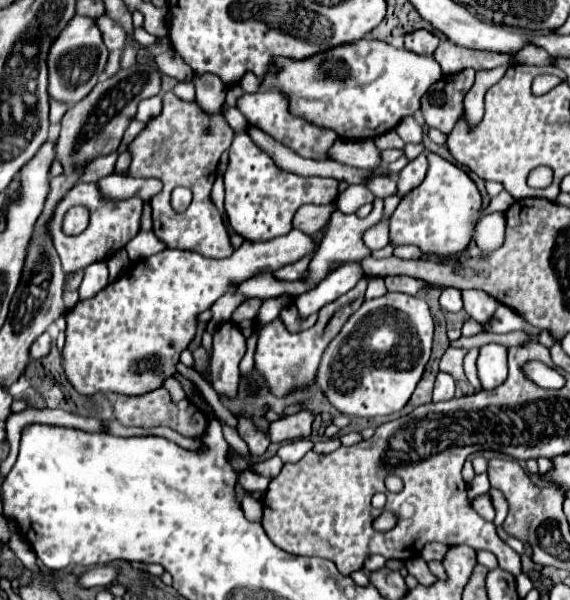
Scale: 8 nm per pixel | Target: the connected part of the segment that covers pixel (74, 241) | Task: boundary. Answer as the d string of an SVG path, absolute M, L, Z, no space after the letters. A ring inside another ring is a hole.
M77 183L57 203L57 207L47 223L47 235L51 237L53 247L59 253L63 273L71 275L71 273L83 271L85 267L89 267L95 261L105 261L105 259L113 257L121 247L125 247L139 233L139 217L141 217L141 199L139 197L125 199L125 201L111 201L111 199L101 197L96 183ZM71 205L85 205L91 211L89 227L77 237L67 237L67 235L59 233L59 219L63 219L63 213L67 213Z

